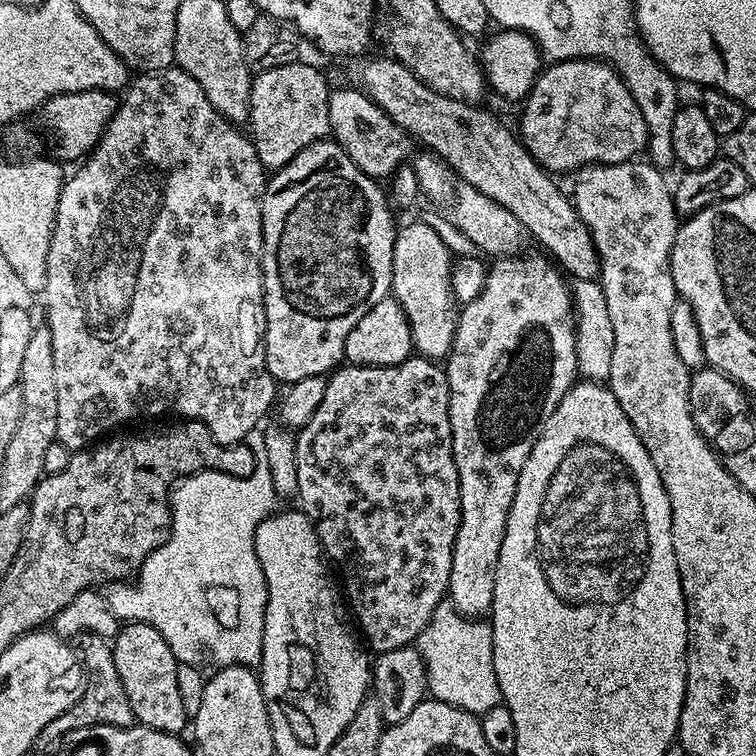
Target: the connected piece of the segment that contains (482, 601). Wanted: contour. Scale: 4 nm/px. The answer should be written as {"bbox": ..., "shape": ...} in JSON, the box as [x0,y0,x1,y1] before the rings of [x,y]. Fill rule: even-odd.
{"bbox":[446,256,578,618],"shape":[[[532,256],[529,260],[520,260],[521,258],[500,258],[493,263],[496,265],[491,265],[491,267],[488,268],[488,277],[484,283],[482,294],[478,294],[478,298],[474,298],[474,302],[463,305],[463,307],[459,309],[455,342],[452,344],[452,351],[446,358],[448,389],[450,390],[450,430],[452,431],[452,449],[454,450],[454,466],[458,466],[458,482],[460,483],[460,525],[458,526],[458,538],[454,538],[454,554],[452,555],[452,565],[450,566],[450,582],[448,583],[447,599],[455,605],[464,616],[469,618],[484,618],[491,613],[492,599],[494,598],[494,578],[498,570],[498,554],[502,550],[502,538],[506,534],[506,518],[510,514],[510,506],[514,502],[514,490],[518,486],[518,474],[522,474],[522,466],[526,466],[526,458],[530,454],[530,450],[534,450],[534,442],[538,442],[538,438],[542,434],[544,424],[550,418],[550,414],[554,414],[554,410],[558,410],[558,402],[562,402],[562,398],[571,390],[573,384],[577,383],[578,380],[578,373],[576,370],[576,320],[572,306],[572,289],[569,281],[566,279],[565,273],[561,271],[559,267],[556,267],[547,257],[541,257],[542,258],[536,258]]]}

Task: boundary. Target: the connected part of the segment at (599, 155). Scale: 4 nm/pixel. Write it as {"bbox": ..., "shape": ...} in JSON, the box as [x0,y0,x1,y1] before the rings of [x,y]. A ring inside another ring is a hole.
{"bbox":[518,60,648,174],"shape":[[[560,60],[549,63],[541,71],[540,75],[537,76],[536,82],[532,86],[532,91],[528,93],[526,99],[523,101],[522,107],[524,107],[524,113],[520,116],[518,135],[524,148],[542,167],[547,168],[549,173],[552,174],[557,174],[556,172],[569,172],[569,174],[572,174],[590,164],[621,164],[627,160],[637,159],[641,155],[640,151],[645,151],[648,148],[646,118],[642,118],[642,110],[638,110],[638,102],[634,98],[634,94],[630,94],[626,82],[620,77],[619,72],[611,64],[603,60]]]}

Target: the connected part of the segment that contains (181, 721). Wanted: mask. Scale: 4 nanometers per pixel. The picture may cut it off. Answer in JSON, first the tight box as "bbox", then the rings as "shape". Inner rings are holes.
{"bbox":[111,622,190,736],"shape":[[[128,622],[111,641],[114,654],[114,666],[118,666],[118,678],[122,678],[122,686],[126,686],[126,694],[130,698],[133,717],[143,727],[153,728],[171,736],[183,733],[189,727],[190,718],[186,710],[182,710],[182,697],[178,694],[178,661],[170,650],[166,638],[154,630],[149,624]]]}

